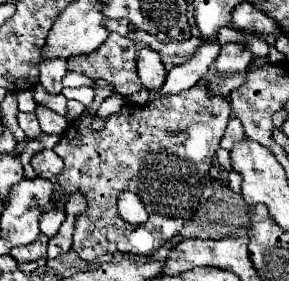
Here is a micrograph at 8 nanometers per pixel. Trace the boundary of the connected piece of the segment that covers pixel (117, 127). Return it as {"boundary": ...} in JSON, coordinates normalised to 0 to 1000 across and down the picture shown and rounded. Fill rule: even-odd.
{"boundary":[[[696,281],[668,317],[612,331],[612,345],[550,345],[550,381],[433,374],[370,423],[363,459],[343,473],[308,459],[308,416],[239,438],[183,523],[225,580],[190,651],[218,673],[218,708],[260,680],[301,708],[294,765],[273,765],[260,786],[246,886],[308,936],[329,915],[405,893],[529,907],[557,872],[619,836],[626,808],[661,779],[668,744],[737,694],[723,601],[792,416],[792,359],[730,338],[723,288]],[[439,673],[474,687],[502,722],[516,751],[509,794],[433,794],[391,751],[391,687],[412,694]]]}

